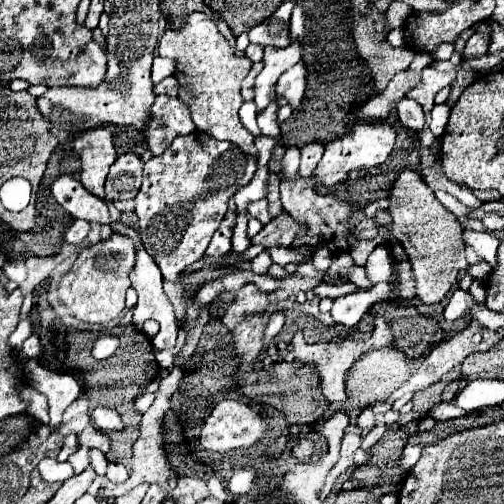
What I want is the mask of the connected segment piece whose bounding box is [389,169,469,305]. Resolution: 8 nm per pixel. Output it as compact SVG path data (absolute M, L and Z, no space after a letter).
M401 171L393 189L391 189L391 207L389 213L393 217L393 233L397 241L403 245L415 273L417 281L417 299L423 303L439 303L451 287L459 279L459 271L467 269L465 261L465 241L463 227L459 219L445 209L433 189L429 189L423 177L415 171Z

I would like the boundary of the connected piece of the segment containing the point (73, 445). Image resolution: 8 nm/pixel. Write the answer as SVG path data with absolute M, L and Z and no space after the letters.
M70 434L65 437L63 445L58 454L57 460L59 462L66 462L68 457L78 449L77 435Z

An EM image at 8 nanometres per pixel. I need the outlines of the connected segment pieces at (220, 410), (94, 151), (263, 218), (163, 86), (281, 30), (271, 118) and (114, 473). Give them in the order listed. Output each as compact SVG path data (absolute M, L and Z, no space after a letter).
M219 401L207 417L199 443L209 451L245 449L261 441L267 433L265 419L243 401Z
M91 129L81 133L73 141L75 151L81 157L81 177L79 181L97 197L103 197L103 185L109 173L109 167L117 159L113 139L105 129Z
M259 199L259 201L249 203L247 213L249 213L251 217L257 217L263 225L269 223L269 213L267 213L267 201L265 201L265 199Z
M167 77L167 79L159 81L159 83L155 85L155 93L157 93L157 95L177 97L177 81L175 81L175 77Z
M285 1L275 11L275 15L271 15L267 21L263 21L261 25L257 25L249 31L249 41L263 45L263 47L267 47L267 45L287 47L291 43L291 37L289 37L291 11L293 11L293 3Z
M275 93L271 103L263 111L259 111L259 115L257 115L257 125L259 125L261 133L267 135L267 137L279 137L277 109L279 109L279 105L277 105L277 93Z
M110 463L108 465L106 477L114 482L119 481L119 483L123 483L123 481L127 481L129 474L124 465Z

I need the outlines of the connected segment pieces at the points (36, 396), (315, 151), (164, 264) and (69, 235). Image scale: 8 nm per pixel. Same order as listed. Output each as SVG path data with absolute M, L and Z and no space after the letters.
M27 386L21 392L20 397L28 404L26 409L27 413L33 415L33 417L41 423L49 424L49 405L47 398L43 394L39 393L34 388Z
M307 143L301 149L301 167L299 167L299 175L307 177L313 173L313 169L317 167L317 163L323 157L323 143Z
M195 131L187 137L177 137L173 145L165 149L163 155L151 157L143 167L143 185L135 197L135 213L139 217L139 237L147 253L159 265L163 279L171 283L177 283L185 273L185 269L203 257L213 233L219 229L227 213L229 199L235 195L237 189L247 185L253 179L253 173L257 171L257 159L253 157L247 159L248 155L239 148L222 151L224 144L231 146L227 141L218 141L206 133Z
M79 219L79 221L75 221L75 223L67 229L65 241L67 241L67 243L83 243L83 239L85 239L87 233L89 233L89 229L91 229L91 223Z

